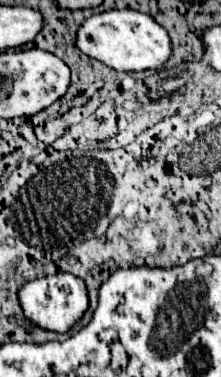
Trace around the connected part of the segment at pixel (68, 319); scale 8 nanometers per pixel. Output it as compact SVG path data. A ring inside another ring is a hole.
M59 272L53 276L45 276L45 278L37 278L27 282L21 290L19 290L19 300L23 306L25 316L45 328L45 330L53 330L53 332L67 332L87 310L87 288L85 282L73 274L67 272Z

